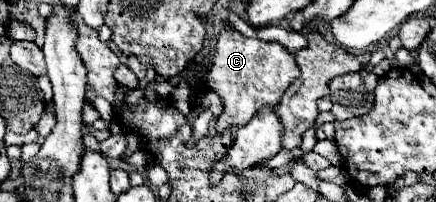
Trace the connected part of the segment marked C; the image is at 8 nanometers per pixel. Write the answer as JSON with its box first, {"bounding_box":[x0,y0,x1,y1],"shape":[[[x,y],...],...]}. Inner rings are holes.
{"bounding_box":[206,27,300,135],"shape":[[[226,27],[216,45],[214,65],[208,71],[206,85],[222,99],[222,115],[218,117],[216,131],[222,135],[230,127],[246,125],[262,107],[274,109],[290,83],[298,79],[300,67],[294,57],[278,43],[248,39],[238,31]]]}

